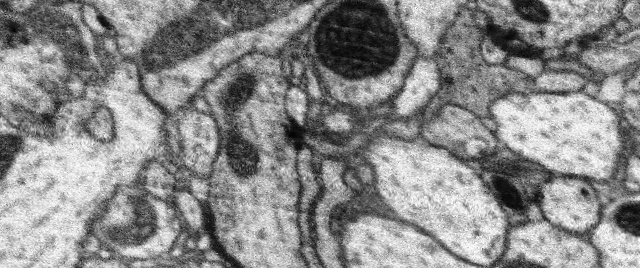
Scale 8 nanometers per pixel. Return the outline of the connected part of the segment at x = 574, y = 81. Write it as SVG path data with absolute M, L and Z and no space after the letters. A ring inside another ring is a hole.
M546 69L533 80L532 91L550 93L578 91L588 82L586 78L576 72L552 69Z

